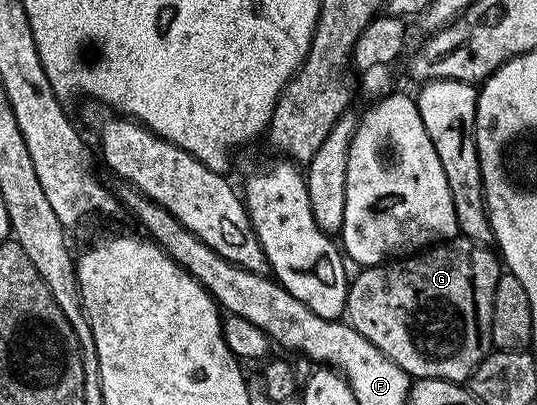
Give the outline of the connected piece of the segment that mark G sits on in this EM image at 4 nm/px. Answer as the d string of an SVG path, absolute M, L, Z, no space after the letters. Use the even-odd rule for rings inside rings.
M457 235L415 255L392 259L382 265L370 265L359 272L357 277L355 274L351 278L348 287L347 324L382 351L382 355L398 363L409 378L467 382L478 363L482 363L492 349L494 287L502 272L497 254L488 245L477 245L470 238Z

